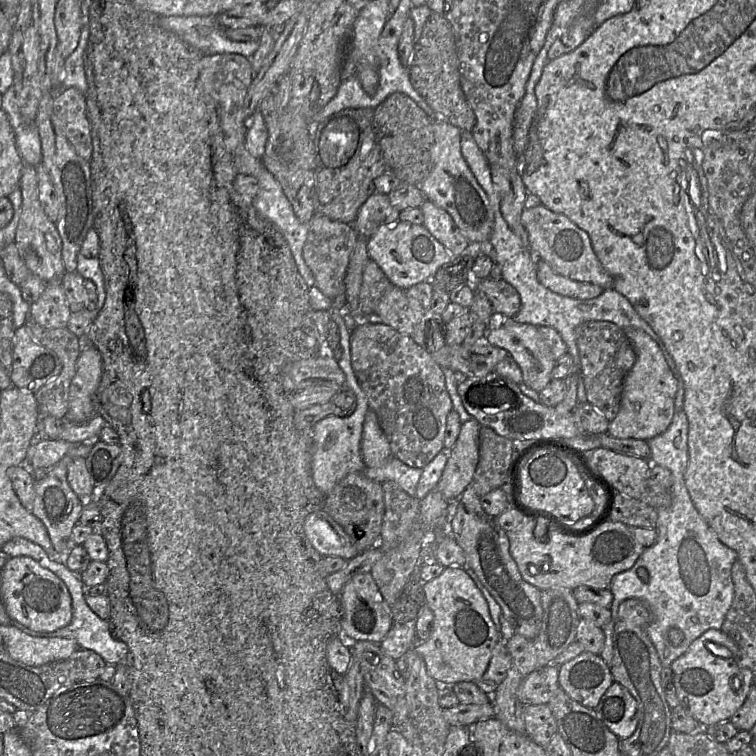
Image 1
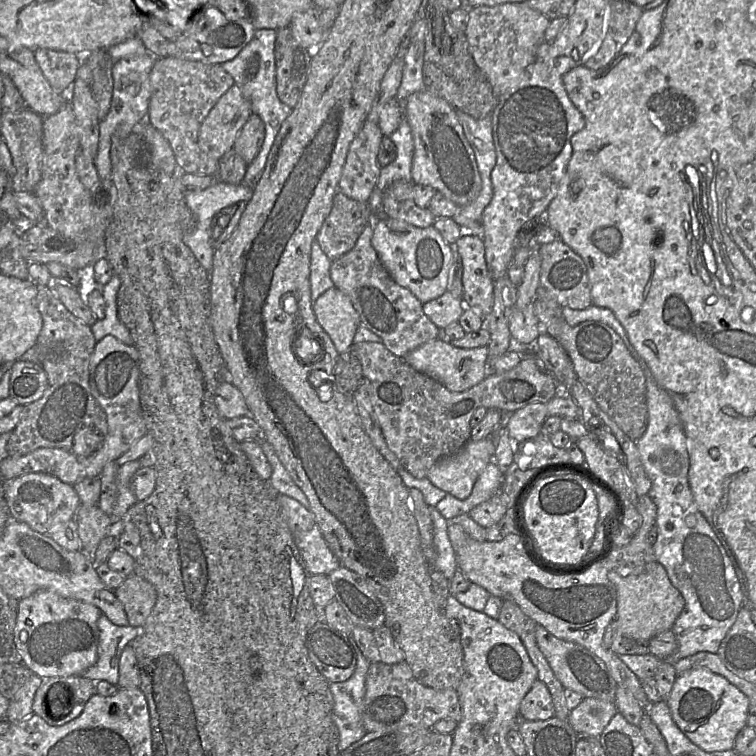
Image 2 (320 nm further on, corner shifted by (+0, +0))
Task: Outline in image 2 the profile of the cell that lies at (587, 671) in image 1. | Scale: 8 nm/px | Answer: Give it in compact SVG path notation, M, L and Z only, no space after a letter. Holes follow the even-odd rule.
M583 698L570 712L568 724L578 738L599 737L617 712L614 702Z

